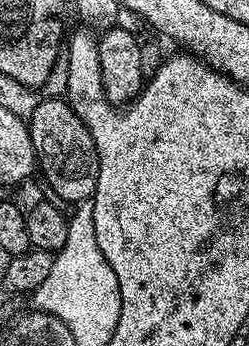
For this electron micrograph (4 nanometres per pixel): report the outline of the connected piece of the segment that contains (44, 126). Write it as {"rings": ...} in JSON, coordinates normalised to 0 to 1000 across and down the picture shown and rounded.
{"rings":[[[241,280],[173,283],[149,295],[108,353],[161,500],[209,546],[209,564],[277,592],[365,578],[390,540],[390,425],[357,373],[313,344],[289,306]]]}

